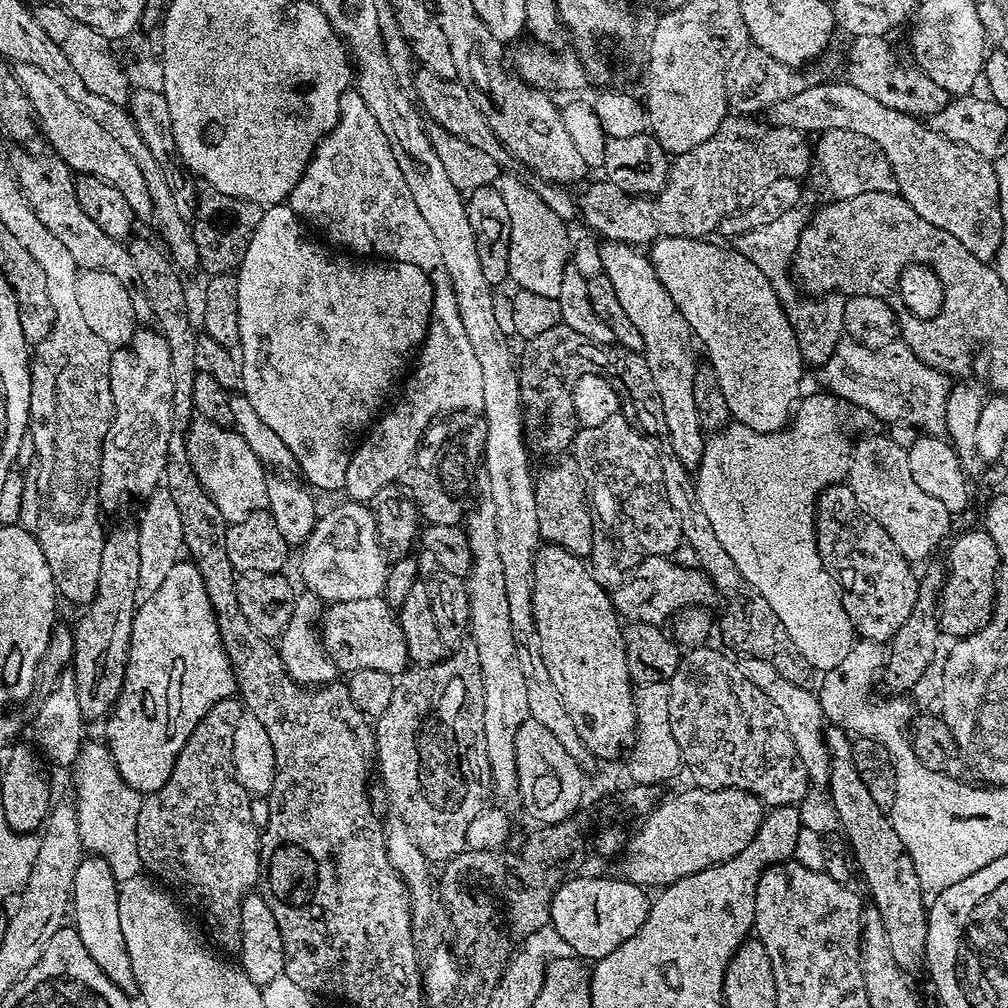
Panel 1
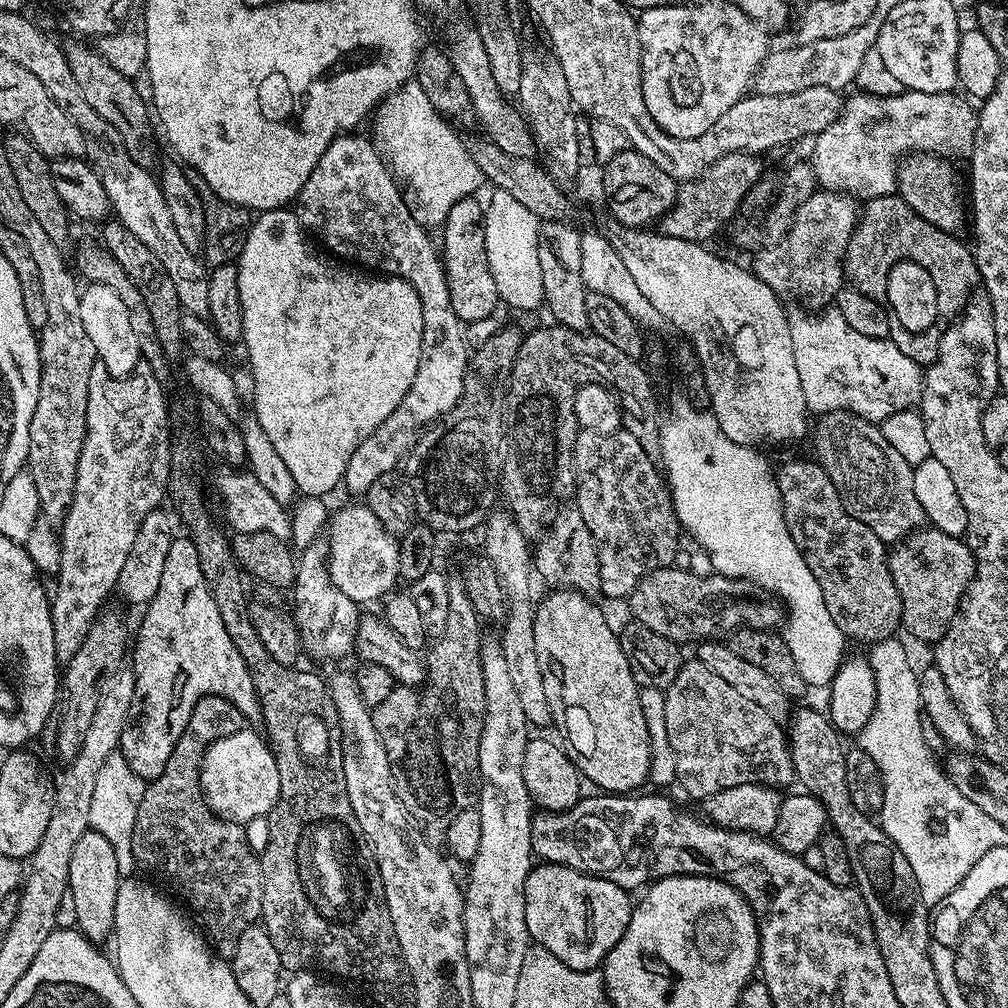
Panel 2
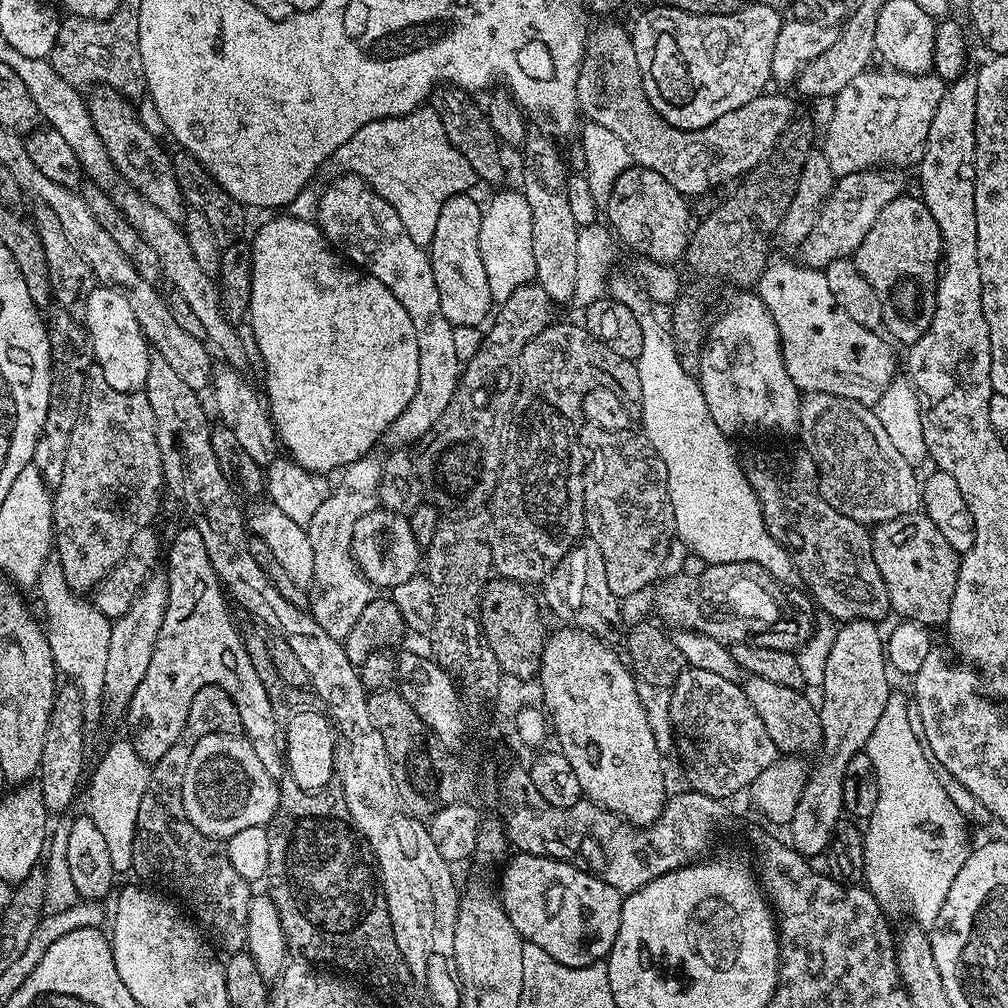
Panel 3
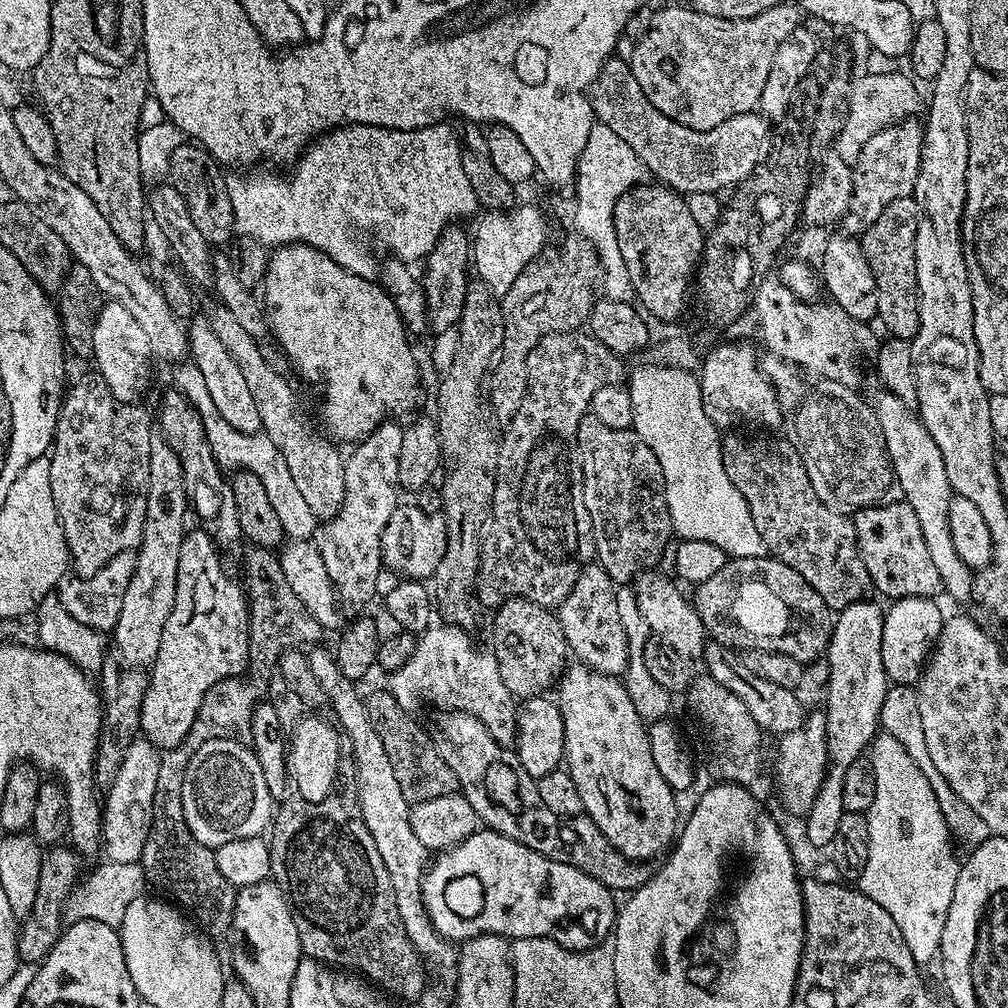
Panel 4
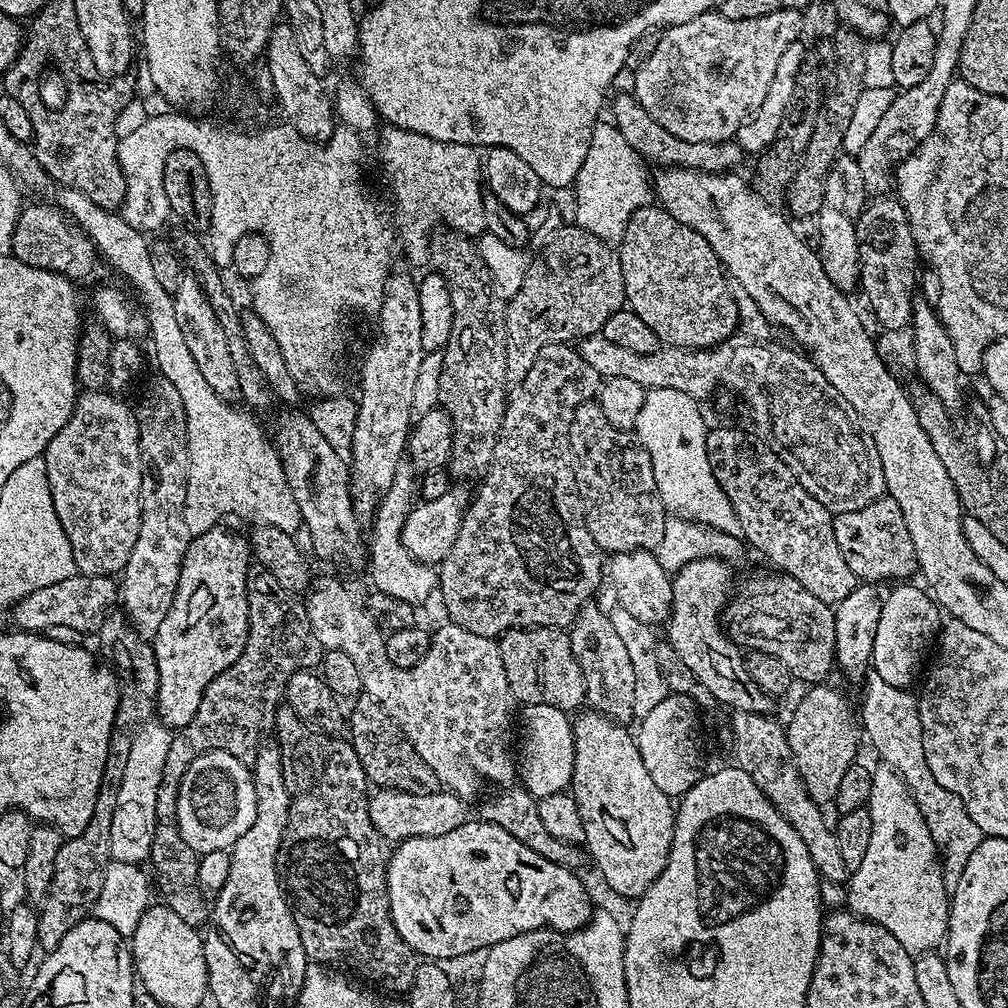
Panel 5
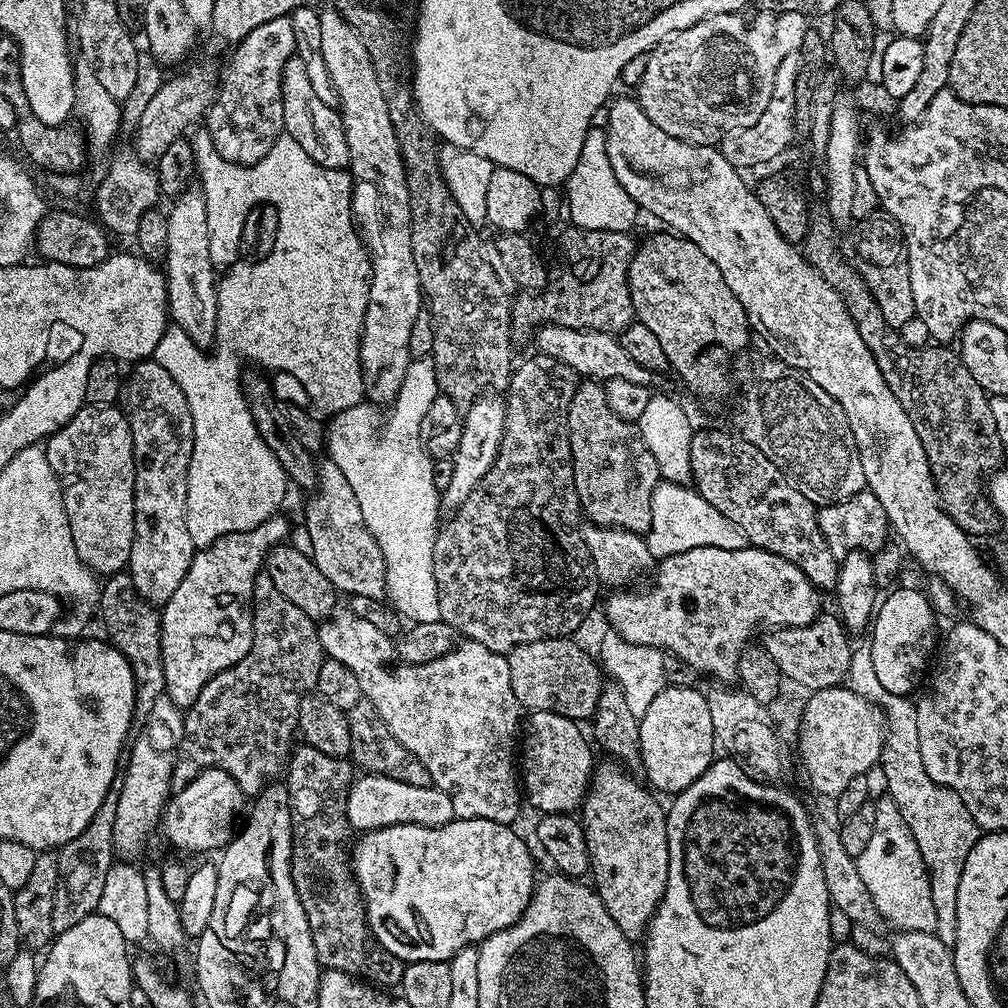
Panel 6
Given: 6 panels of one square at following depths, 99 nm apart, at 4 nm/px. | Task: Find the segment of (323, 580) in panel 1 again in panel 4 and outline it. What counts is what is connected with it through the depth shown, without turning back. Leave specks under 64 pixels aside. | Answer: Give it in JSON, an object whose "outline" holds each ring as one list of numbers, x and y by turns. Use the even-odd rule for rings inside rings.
{"outline":[[397,503,394,514,390,514,390,522,380,538,380,559,383,567,395,572,397,577,421,582,435,577,438,562,442,562,442,554,446,554,446,522,443,515,423,513,415,503]]}

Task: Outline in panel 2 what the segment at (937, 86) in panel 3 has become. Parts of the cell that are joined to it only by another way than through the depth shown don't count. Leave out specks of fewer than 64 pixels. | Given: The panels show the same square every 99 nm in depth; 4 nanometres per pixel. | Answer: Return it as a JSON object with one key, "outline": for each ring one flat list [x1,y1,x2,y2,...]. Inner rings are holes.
{"outline":[[954,90,944,93,905,91,891,97,892,128,880,128,879,122,872,120,864,108,858,109,856,116,845,111,811,141,810,163,817,185,855,198,890,196,897,191,896,170,905,154,931,152,944,158,967,157,973,148,979,120,975,105,973,108,970,103,965,95]]}

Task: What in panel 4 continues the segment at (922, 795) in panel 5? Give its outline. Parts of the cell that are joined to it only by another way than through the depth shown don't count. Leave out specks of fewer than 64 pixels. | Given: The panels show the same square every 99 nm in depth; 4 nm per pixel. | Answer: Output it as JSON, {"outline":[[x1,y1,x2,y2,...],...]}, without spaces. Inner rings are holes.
{"outline":[[892,684,889,687,880,711,880,728,889,732,894,738,898,738,906,754,914,758,918,770,926,774,926,782,930,782,930,790,934,790,934,798,938,798,938,810,942,810,942,818,946,818,946,826,952,834,953,841,957,845,965,844,965,849,968,850,986,842,990,838,986,822,982,822,982,817,971,806,966,806,966,802,962,802,962,798,958,798,954,790,950,790,950,782,946,782,946,778,938,774,930,758,930,750,926,750,926,734,922,734,922,714,918,714,918,698,913,685]]}

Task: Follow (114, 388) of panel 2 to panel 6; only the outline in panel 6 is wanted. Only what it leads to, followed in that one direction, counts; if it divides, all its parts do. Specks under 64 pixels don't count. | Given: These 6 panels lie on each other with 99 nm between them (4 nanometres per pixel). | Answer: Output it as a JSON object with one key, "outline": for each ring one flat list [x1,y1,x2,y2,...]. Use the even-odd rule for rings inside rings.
{"outline":[[88,404,80,408,70,422,61,424,60,429,52,436,49,436,43,445,46,458,50,466,56,472,60,483,64,485,64,505,66,506,66,518,70,522,70,538,74,538,74,550,78,550,78,558,82,558,84,565,91,572,107,578,113,576,116,572,123,572,128,567,130,550,134,542,134,482,136,481,136,471,134,470,134,450,132,449,132,431,128,425,128,418,119,407,106,404]]}

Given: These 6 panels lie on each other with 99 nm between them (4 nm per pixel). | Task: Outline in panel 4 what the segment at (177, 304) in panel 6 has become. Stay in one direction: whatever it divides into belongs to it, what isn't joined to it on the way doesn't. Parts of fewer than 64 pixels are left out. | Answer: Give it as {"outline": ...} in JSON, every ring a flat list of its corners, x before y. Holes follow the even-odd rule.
{"outline":[[206,318,193,319,187,325,188,329,188,353,191,363,202,373,202,379,206,381,206,391,210,393,210,402,218,406,218,414,234,426,242,436,255,436,262,429,262,418,258,418,258,410,254,403,254,397,250,394,248,383,246,383,242,370,230,358,226,346,214,334,210,322]]}

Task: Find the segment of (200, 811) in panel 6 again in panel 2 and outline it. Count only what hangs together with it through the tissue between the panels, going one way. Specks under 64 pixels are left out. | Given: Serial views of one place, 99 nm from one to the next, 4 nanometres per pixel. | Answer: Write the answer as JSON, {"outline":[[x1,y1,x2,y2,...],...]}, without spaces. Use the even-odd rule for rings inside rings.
{"outline":[[245,726,226,738,218,738,206,750,200,767,200,787,204,790,204,801,208,803,209,810,224,820,235,820,242,825,259,816,267,816,280,797,280,779,274,754,269,748,267,739,257,732]]}

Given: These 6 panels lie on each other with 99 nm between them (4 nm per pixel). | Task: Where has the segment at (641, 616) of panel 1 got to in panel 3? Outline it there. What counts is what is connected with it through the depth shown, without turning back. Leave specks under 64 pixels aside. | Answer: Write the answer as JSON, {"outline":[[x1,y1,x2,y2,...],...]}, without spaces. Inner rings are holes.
{"outline":[[754,562,709,564,697,576,681,571,663,580,656,596,654,592,654,612,656,608,669,629,706,634,729,646,757,644,787,652,799,650,816,631,818,612,811,595,788,588,792,586]]}

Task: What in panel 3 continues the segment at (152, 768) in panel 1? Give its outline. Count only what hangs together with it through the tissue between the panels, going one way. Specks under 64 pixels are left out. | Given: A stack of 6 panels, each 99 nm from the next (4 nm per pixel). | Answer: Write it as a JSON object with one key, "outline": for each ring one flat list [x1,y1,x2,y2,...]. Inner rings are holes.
{"outline":[[191,526,180,528,172,545,166,548,166,564,168,569,168,605,162,618,162,630,158,630,158,642,154,646,154,658,150,658,150,667,146,670,146,678,138,682,138,690,134,690,134,698,128,703,126,721,134,750,149,766,156,764,178,742,178,734,182,734,182,726,186,726,186,714,190,714,190,702,194,702,194,694,207,684,226,690,226,694,238,706,238,714,242,714,242,726,247,739,252,741,254,754,262,758,266,772,280,778,285,775,285,749,282,747,282,720,276,717,276,708,272,705,272,696,264,685,265,677,250,662,250,654,244,645,241,629,236,629,232,621,232,612,228,609,229,601,219,578,214,574,214,566,210,566,210,554,206,554,206,545,202,542,202,534]]}

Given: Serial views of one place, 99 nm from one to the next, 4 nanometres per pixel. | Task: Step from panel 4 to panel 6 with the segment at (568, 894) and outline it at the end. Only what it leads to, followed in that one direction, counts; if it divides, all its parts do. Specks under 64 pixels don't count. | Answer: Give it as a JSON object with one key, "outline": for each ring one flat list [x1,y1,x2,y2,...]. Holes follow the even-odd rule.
{"outline":[[474,818,473,820,455,819,448,824,434,826,433,828,421,824,399,824,398,826,386,826,363,833,359,837,360,841,357,842,356,849,354,849,355,844,351,849,350,871,358,885,358,891,364,905,364,914,368,917,368,925,376,941,386,950,390,950,390,954,394,954,398,959,405,962,414,960,449,961,464,947,479,945,480,941,490,934,509,928,511,924,518,923,536,887,538,871,536,872,536,864,532,861,531,850,524,845,523,838,515,832,516,830,515,827,507,824]]}

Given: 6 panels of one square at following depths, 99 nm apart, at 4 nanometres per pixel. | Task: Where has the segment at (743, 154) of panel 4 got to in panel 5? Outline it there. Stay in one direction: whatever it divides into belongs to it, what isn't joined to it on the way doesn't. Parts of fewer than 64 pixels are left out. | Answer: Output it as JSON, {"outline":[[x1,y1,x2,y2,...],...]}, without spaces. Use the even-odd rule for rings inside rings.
{"outline":[[635,95,620,96,612,104,610,120,616,125,622,137,630,144,637,155,645,161,653,160,664,168,692,168,696,172,726,172,731,173,732,168,742,157,742,149,739,144,732,140,722,140,719,144,714,142,686,142,682,138,674,138,670,130,662,130,650,114,638,103]]}

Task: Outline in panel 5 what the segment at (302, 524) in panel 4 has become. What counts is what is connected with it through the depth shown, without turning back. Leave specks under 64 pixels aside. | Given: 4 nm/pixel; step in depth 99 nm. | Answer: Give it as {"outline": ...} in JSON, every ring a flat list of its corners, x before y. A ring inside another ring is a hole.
{"outline":[[136,276,136,281,131,284,135,291,140,291,142,303,142,311,148,318,147,335,152,336,152,356,156,359,155,371,166,377,170,382,174,382,174,390,178,390,179,397,182,398,182,406,186,414,186,434,188,435,188,457,190,458,190,466,188,467,188,481,186,482,186,506,184,507,184,521,186,522,186,530,189,537,197,536,198,534,206,534,206,530,217,527,221,523,223,516,241,516,244,520,252,520,256,524,269,524,270,526,278,526,278,530,286,530,287,532,296,534,301,531,302,521,300,511,296,503,293,501,293,494,290,486,284,477,283,467,275,466,272,468,272,460,274,464,274,444,271,439,268,440,264,436,252,436,252,420,253,417,247,411,239,412,236,408,231,408,233,405,229,401,223,400,218,394,214,394,214,390,210,390,210,385,206,383,206,378,202,378,202,373,199,372,198,366,194,362,194,357,190,354,190,349,187,348,185,340,182,338,182,330,178,330,178,318,174,318,174,306,171,299,166,298,166,294,162,290,162,285,157,280,152,280,152,276]]}

